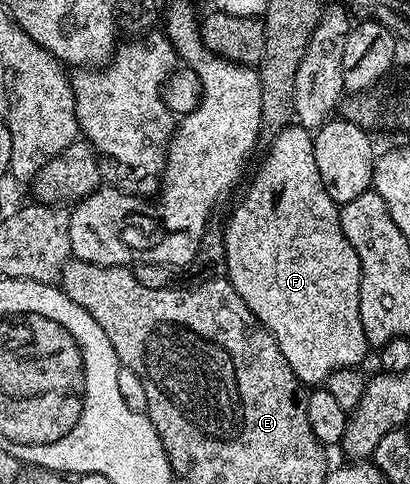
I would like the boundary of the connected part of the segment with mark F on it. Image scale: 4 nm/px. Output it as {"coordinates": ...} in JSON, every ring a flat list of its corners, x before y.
{"coordinates":[[289,126,283,128,277,136,271,137,272,145,268,148,268,157,260,164,260,169,256,172,256,177,252,180,252,185,248,188,248,193,244,196,244,201,237,206,229,218,228,224,223,225,224,230,224,260,228,263,226,279,238,290,242,302,250,306,250,310,266,326,266,330,272,332,272,337,278,342,278,350,282,350,282,358,290,362,294,374,304,386,320,386,327,381,330,374,339,368,355,368,363,365,363,360,367,358,370,345,364,327,362,326,362,314,360,313,360,263,358,254,346,242,346,234,342,234,339,215,333,214,334,205,331,198,326,194,326,190,320,181,318,174,318,162,314,162,314,146,312,145,313,133,309,129,299,126]]}

